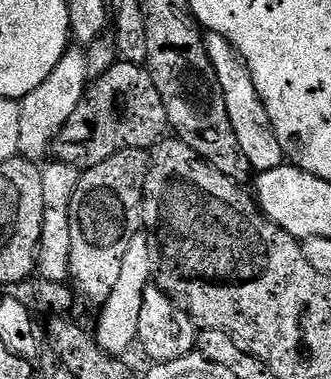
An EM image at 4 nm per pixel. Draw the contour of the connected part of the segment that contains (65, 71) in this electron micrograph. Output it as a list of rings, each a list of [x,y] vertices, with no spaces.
[[[67,49],[60,57],[56,69],[52,69],[52,73],[48,73],[48,77],[44,77],[44,81],[36,85],[36,89],[32,89],[32,93],[28,93],[18,103],[20,109],[18,155],[21,158],[31,161],[45,160],[54,137],[60,133],[60,129],[72,117],[72,113],[76,113],[83,97],[86,96],[91,78],[86,68],[85,50],[78,50]]]

